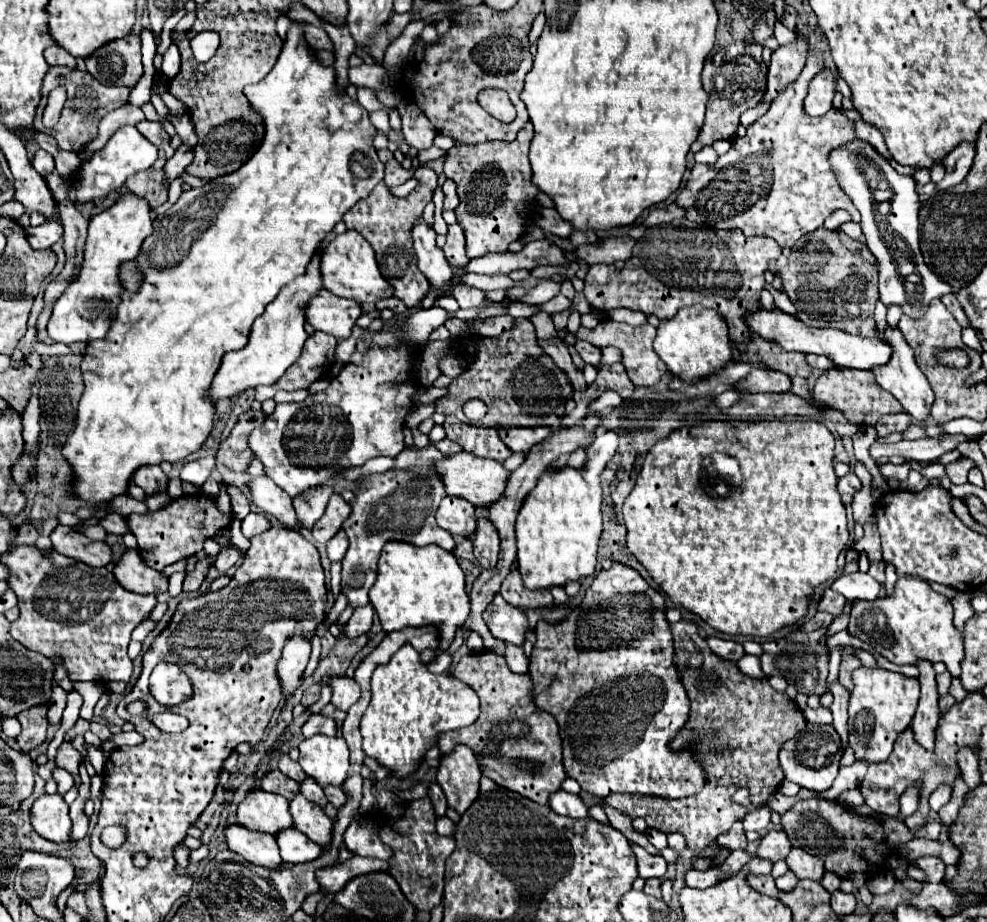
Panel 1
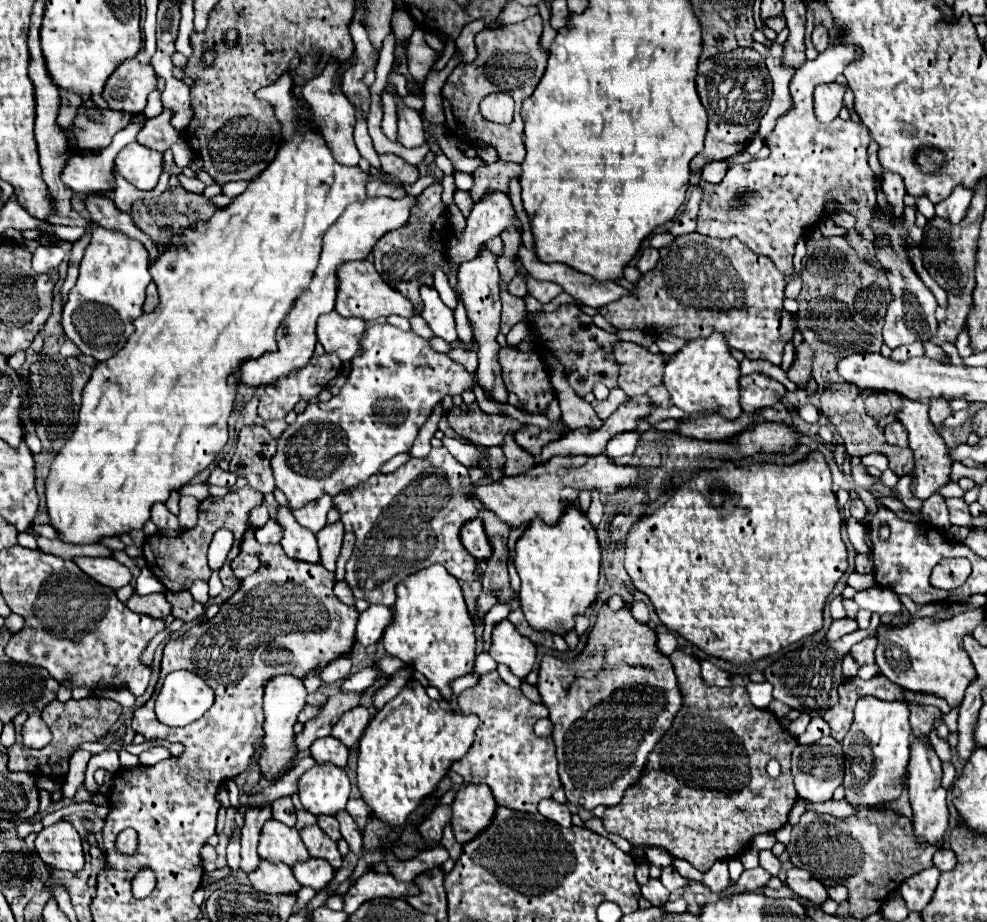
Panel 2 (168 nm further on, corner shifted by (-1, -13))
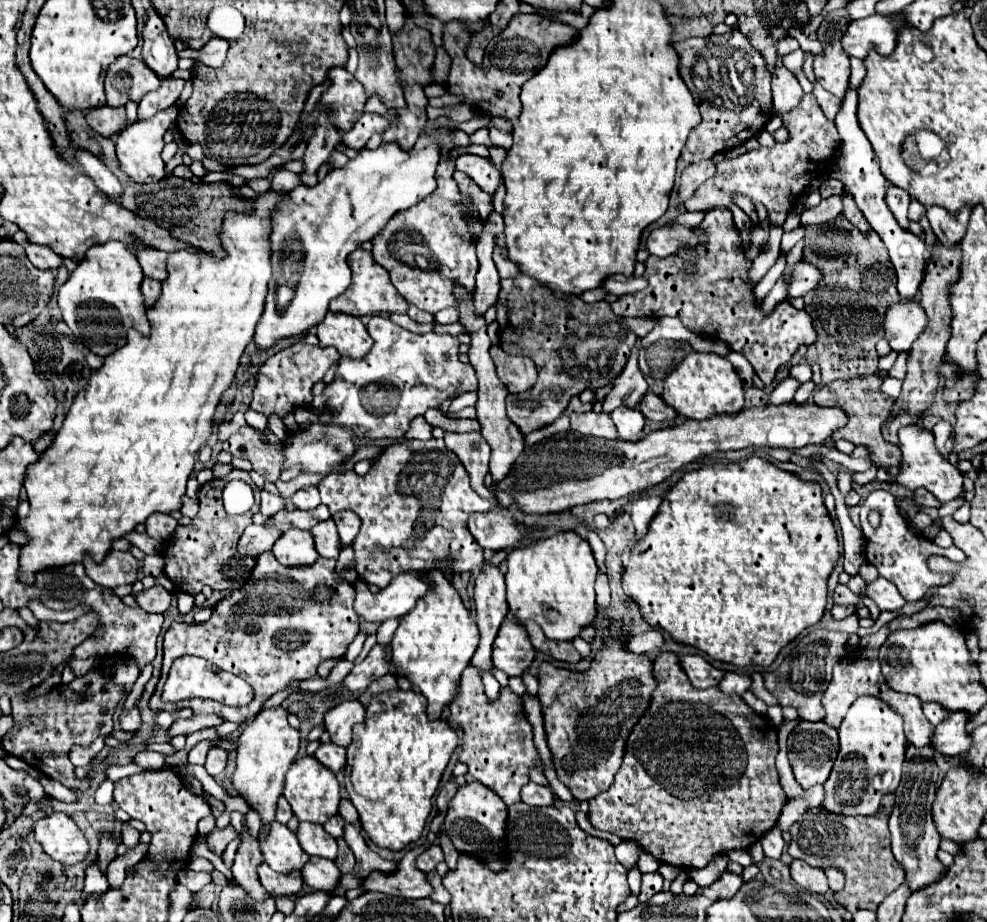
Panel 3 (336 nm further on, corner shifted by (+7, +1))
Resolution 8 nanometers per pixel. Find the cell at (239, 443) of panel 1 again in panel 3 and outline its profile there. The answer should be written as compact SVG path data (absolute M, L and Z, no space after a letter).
M251 426L239 428L227 442L223 450L237 458L245 458L253 464L253 470L269 482L277 482L283 470L283 452L279 438L269 430L255 430Z

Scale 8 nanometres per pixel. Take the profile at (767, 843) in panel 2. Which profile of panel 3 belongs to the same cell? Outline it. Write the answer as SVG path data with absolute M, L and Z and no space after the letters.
M779 828L769 830L759 842L761 842L763 852L765 852L767 858L773 858L773 860L779 860L779 858L781 858L785 842L783 842L783 838L781 838L781 830L779 830Z

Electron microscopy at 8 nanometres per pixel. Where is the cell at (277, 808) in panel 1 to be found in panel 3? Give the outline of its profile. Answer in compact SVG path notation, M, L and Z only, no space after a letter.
M273 822L269 832L263 832L259 836L261 852L265 856L265 862L281 874L289 872L301 872L301 868L307 864L309 856L299 846L297 836L283 824Z

